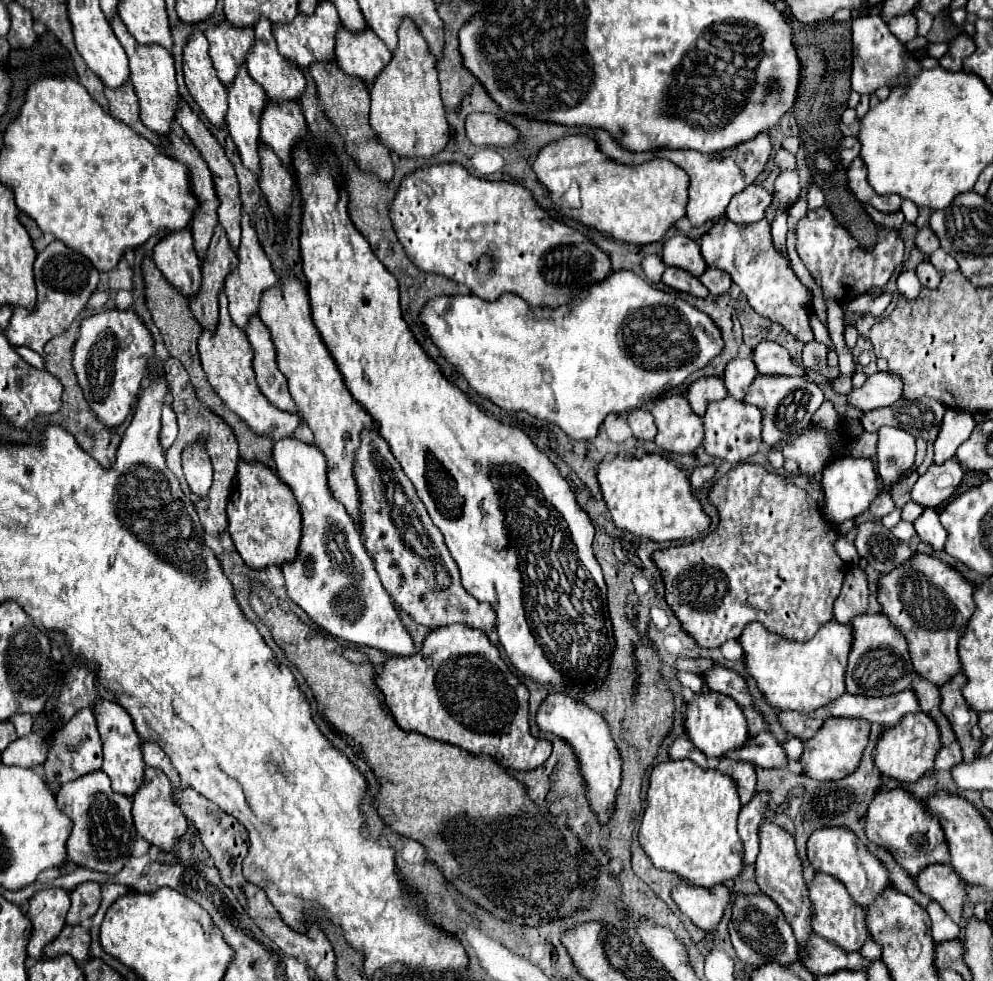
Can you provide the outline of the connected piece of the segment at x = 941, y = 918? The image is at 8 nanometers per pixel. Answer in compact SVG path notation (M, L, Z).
M932 901L926 911L928 911L930 921L932 921L930 933L932 933L936 943L950 941L950 939L956 939L960 935L960 927L946 915L946 911L936 901Z

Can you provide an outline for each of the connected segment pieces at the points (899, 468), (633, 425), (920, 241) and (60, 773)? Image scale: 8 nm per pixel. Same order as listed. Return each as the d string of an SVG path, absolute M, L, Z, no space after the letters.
M896 427L878 431L878 475L884 485L892 485L914 465L916 443L910 433Z
M638 409L638 411L632 411L628 415L628 425L632 429L632 435L640 441L654 441L656 437L656 423L650 415L650 411L644 411L644 409Z
M920 229L916 235L916 247L924 255L930 255L940 247L940 243L938 243L938 237L932 233L932 229Z
M82 709L66 723L58 733L52 733L52 737L46 741L48 745L48 757L42 763L44 779L50 787L56 787L56 783L68 783L74 781L90 771L98 771L102 765L102 739L96 729L96 717L90 709Z

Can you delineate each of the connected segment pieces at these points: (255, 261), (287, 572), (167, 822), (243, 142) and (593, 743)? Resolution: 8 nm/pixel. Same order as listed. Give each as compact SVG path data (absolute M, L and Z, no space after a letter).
M242 215L242 241L240 241L240 249L238 249L238 267L230 273L230 277L226 277L226 285L224 285L224 291L226 291L226 297L228 297L228 303L230 303L230 317L234 321L234 325L238 329L246 329L250 319L254 315L258 315L258 309L260 309L260 299L264 295L264 291L268 289L274 289L280 285L280 279L276 277L276 273L272 271L272 265L268 261L268 257L264 255L260 243L258 243L258 237L256 237L256 229L254 225L250 223L248 215Z
M282 439L274 443L272 455L278 477L292 489L302 513L298 557L294 563L282 565L288 597L332 637L386 651L392 657L414 655L414 641L374 571L358 527L354 527L354 521L330 499L330 491L326 491L326 459L322 459L322 453L314 445L298 439Z
M146 767L144 781L142 781L140 789L134 793L132 803L134 803L132 817L134 817L134 827L136 827L138 835L144 837L148 843L160 847L162 851L170 851L174 847L174 843L184 835L188 821L186 821L186 815L180 811L180 805L174 801L172 781L168 779L168 775L160 769Z
M242 71L238 75L238 83L228 89L228 111L226 111L226 125L232 141L236 143L236 149L240 153L240 159L244 167L248 167L256 177L260 175L260 157L258 157L258 143L260 143L260 117L266 109L266 95L262 95L262 89Z
M554 693L554 695L548 695L540 705L536 723L542 731L552 731L554 735L574 745L574 753L578 755L578 763L582 765L582 775L586 779L590 807L598 815L600 823L606 823L614 807L616 789L620 785L620 755L614 747L614 741L608 733L608 725L604 723L604 719L598 713L594 713L590 707L582 705L580 701L564 693Z

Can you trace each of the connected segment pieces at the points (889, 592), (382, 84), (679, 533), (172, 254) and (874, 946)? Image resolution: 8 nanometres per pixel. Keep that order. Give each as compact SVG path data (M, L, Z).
M912 555L898 571L882 575L878 581L878 601L882 613L902 631L908 641L916 673L942 687L960 671L958 641L976 611L974 587L952 567L930 555Z
M402 23L398 29L398 47L386 71L382 71L370 89L370 99L370 127L374 129L378 141L396 157L430 159L448 145L450 129L438 91L436 61L414 23Z
M644 455L640 459L614 457L612 461L602 461L598 465L598 483L616 527L632 535L646 537L652 541L676 541L676 539L694 539L710 527L710 517L702 509L700 501L694 497L688 477L680 467L676 467L664 455Z
M190 229L174 231L166 235L156 247L152 255L156 267L166 275L168 283L186 299L198 293L202 283L200 275L200 259L194 255Z
M870 937L870 939L864 943L862 953L864 953L868 959L880 959L880 955L882 955L882 947Z

